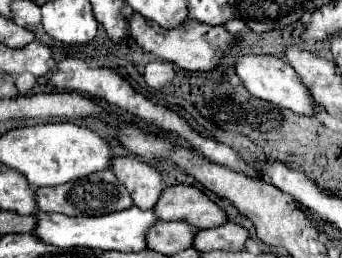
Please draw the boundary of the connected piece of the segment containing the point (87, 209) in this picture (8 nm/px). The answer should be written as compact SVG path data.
M111 170L93 172L85 178L71 180L61 186L37 188L35 202L37 202L37 208L43 212L59 212L67 216L101 216L101 214L127 210L133 204L131 196L127 194L127 190L123 190L123 186L119 186L119 180L115 178L115 174L111 174Z

